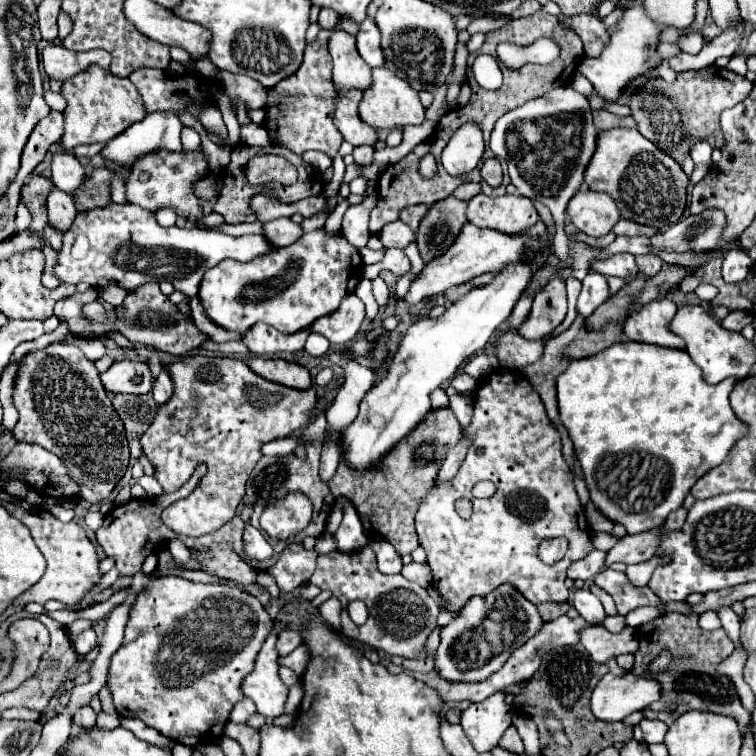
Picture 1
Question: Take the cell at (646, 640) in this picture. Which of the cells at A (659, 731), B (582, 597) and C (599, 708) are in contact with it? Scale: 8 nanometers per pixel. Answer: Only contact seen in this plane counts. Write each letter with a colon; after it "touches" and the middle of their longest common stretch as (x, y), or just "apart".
A: touches (652, 718)
B: apart
C: touches (660, 694)

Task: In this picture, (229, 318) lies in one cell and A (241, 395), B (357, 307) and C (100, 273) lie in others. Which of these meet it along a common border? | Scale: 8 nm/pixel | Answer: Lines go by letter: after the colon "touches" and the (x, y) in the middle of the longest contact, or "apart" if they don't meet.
A: apart
B: touches (330, 312)
C: touches (233, 260)

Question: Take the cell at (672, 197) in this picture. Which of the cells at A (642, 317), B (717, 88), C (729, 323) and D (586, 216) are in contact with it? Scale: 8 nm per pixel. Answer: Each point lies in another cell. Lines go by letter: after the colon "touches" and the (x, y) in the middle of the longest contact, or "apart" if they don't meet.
A: apart
B: touches (657, 146)
C: apart
D: touches (611, 198)

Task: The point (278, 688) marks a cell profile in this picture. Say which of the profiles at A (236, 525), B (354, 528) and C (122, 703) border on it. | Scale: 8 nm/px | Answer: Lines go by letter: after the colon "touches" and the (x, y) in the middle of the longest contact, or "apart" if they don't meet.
A: apart
B: apart
C: touches (254, 662)

